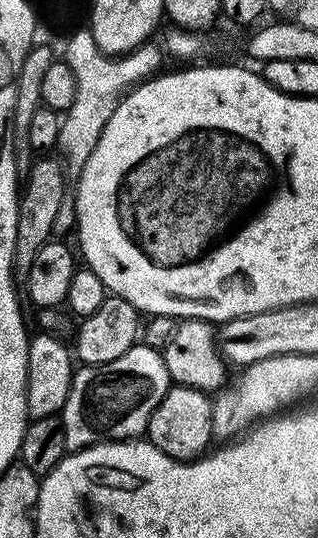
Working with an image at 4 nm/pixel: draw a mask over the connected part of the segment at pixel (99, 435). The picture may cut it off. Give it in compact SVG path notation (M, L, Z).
M136 344L124 356L103 366L79 365L61 412L67 451L85 450L99 442L138 440L160 400L170 391L172 379L165 357L155 347Z

